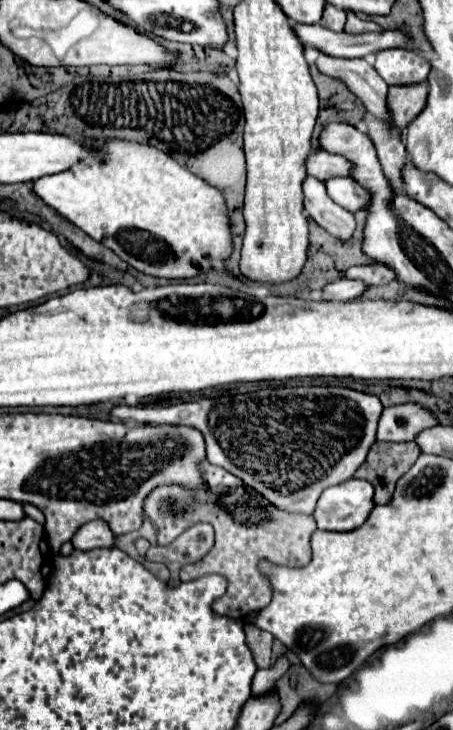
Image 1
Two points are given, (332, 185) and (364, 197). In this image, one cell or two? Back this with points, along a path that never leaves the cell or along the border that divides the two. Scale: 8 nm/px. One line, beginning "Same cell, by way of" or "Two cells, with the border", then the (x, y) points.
Same cell, by way of (360, 202)

